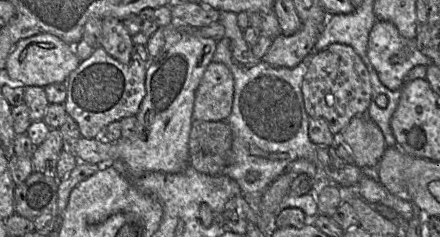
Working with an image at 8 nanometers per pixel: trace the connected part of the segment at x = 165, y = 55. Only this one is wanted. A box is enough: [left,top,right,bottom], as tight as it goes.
[64,28,217,177]

